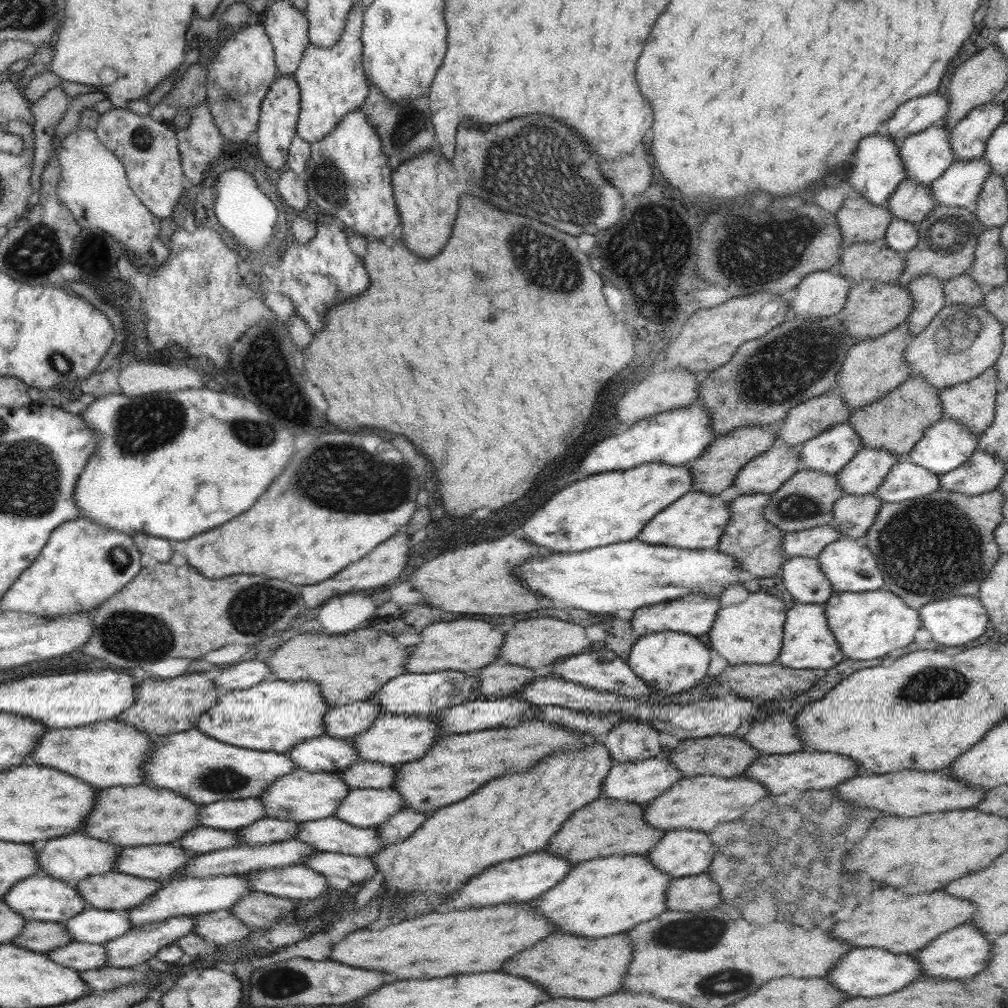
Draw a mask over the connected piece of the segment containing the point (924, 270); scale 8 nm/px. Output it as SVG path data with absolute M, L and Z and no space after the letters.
M937 204L924 220L913 225L919 239L912 250L903 254L905 267L900 283L907 285L912 278L920 275L932 275L943 282L968 273L975 259L978 237L983 232L983 224L973 212L962 207Z

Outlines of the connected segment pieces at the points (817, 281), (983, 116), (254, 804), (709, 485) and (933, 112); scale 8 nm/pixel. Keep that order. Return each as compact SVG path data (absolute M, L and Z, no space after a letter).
M829 270L807 274L796 287L796 297L789 303L789 317L836 316L844 308L851 285L847 278Z
M996 100L976 107L959 124L950 129L950 146L954 160L982 159L986 140L1003 124L1006 109Z
M259 797L205 804L197 816L202 826L220 830L235 830L262 818L265 818L265 808Z
M757 426L740 427L734 429L730 434L716 436L702 456L690 464L693 480L692 490L719 495L723 490L733 485L740 469L744 468L749 460L766 452L774 444L775 439L776 433L772 432L770 428Z
M938 91L907 100L886 121L881 133L888 135L900 147L908 135L943 122L948 115L948 102L946 94Z

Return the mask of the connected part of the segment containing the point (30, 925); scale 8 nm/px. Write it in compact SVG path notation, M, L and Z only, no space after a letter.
M27 920L22 932L13 938L11 943L32 952L47 953L72 941L74 940L67 933L64 921Z

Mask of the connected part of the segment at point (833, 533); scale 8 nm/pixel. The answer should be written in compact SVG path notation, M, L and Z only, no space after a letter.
M822 525L819 527L809 528L803 531L796 531L786 533L783 535L783 549L789 557L808 557L811 559L818 559L820 553L828 544L832 544L835 540L837 541L841 534L835 529L836 526Z

